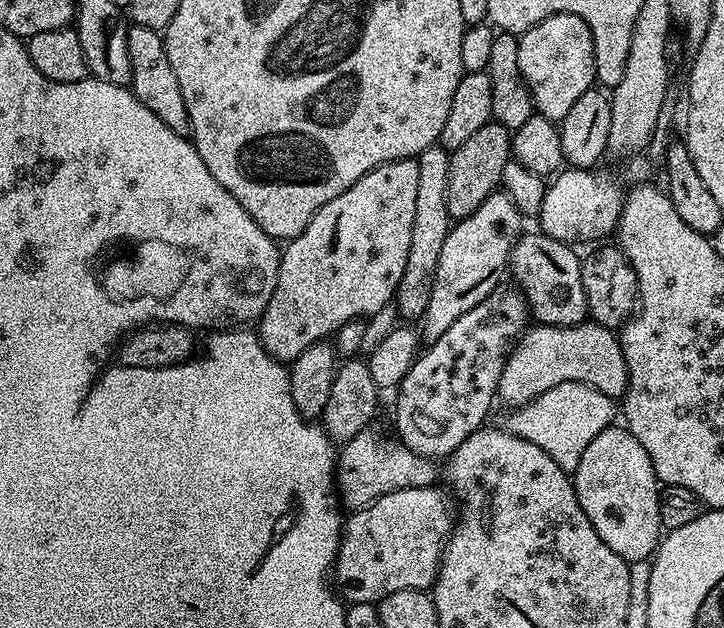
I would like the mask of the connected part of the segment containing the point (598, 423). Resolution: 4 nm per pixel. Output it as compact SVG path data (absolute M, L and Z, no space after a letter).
M562 382L542 394L538 394L533 400L525 404L513 407L506 421L509 432L516 436L526 438L528 442L534 442L562 470L569 474L575 473L578 462L582 458L586 446L617 419L618 408L614 405L613 397L602 394L593 384L582 382Z

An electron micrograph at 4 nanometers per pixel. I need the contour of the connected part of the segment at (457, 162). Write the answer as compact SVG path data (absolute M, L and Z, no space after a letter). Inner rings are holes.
M490 122L482 126L466 142L451 149L450 178L446 182L446 206L453 221L462 220L474 214L478 206L493 192L497 191L502 170L506 170L512 156L512 138L510 130L504 124Z

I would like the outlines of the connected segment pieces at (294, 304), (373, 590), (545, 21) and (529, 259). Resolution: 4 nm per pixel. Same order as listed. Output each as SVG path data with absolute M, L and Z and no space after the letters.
M415 159L390 160L372 168L362 178L358 178L358 182L354 182L354 186L350 186L342 194L338 194L338 198L326 202L326 206L319 208L314 214L314 218L310 218L310 222L304 227L302 234L298 234L293 240L287 241L280 257L280 269L272 297L264 308L263 316L259 317L258 320L258 325L260 324L260 328L258 327L260 344L271 356L281 362L294 361L311 344L331 337L343 323L349 322L351 319L371 318L375 312L389 307L393 303L396 287L402 282L402 270L406 270L406 254L410 250L410 230L414 230L414 202L417 198L418 166Z
M440 486L399 488L364 508L355 509L349 515L352 517L343 521L340 549L334 565L334 584L345 601L352 604L376 604L382 598L394 594L394 590L431 589L440 572L444 546L454 527L453 501L449 493L445 492Z
M559 12L553 16L542 18L530 30L519 33L518 36L518 66L528 83L528 91L532 93L532 103L539 115L545 116L547 120L561 121L566 114L570 114L570 106L582 98L582 94L597 83L596 65L596 41L590 26L578 18L573 12Z
M533 230L525 231L520 239L512 245L510 253L510 276L517 288L524 293L528 299L530 316L533 321L541 324L553 324L561 328L562 326L572 326L574 324L585 323L589 319L588 303L586 294L582 290L582 270L580 269L581 257L576 256L577 249L570 244L563 244L561 240L550 238L544 232Z

